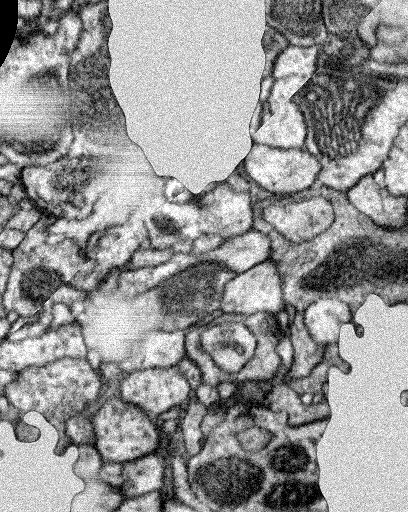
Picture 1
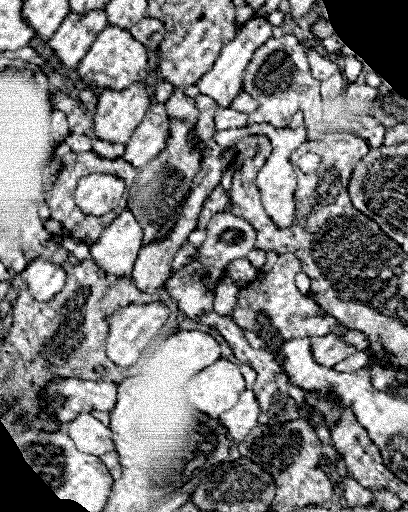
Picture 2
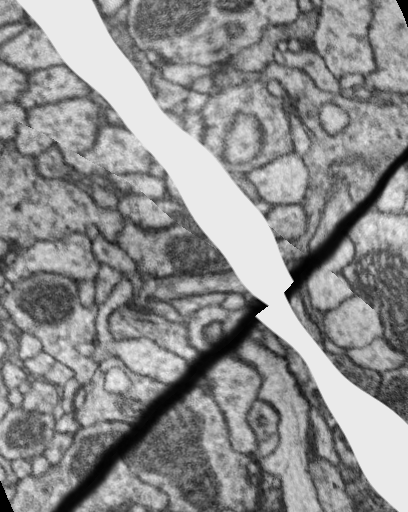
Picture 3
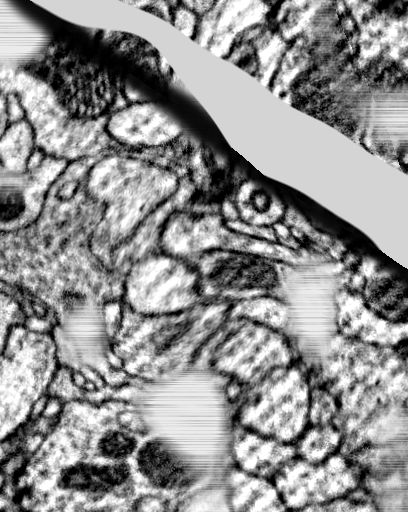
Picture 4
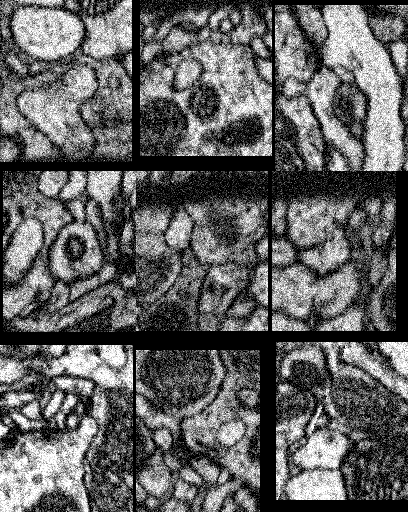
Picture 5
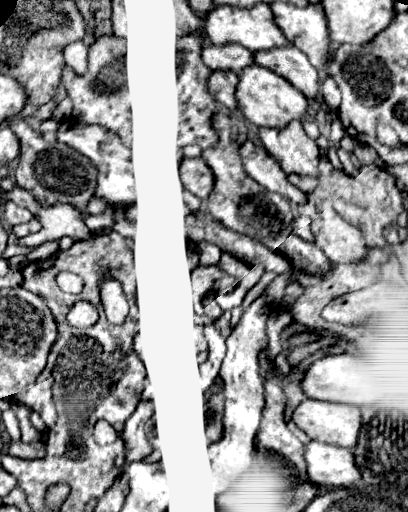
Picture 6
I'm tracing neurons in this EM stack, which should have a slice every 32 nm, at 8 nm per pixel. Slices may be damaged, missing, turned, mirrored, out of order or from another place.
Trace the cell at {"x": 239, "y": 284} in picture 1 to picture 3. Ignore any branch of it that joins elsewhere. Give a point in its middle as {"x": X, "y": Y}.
{"x": 287, "y": 179}

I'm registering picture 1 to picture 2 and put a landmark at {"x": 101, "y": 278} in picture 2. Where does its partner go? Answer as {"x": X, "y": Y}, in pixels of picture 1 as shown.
{"x": 286, "y": 280}

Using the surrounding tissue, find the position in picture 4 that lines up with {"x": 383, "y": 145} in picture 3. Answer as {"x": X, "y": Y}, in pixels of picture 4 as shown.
{"x": 41, "y": 251}

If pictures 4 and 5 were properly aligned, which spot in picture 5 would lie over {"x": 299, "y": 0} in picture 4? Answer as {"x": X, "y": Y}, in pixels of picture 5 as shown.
{"x": 292, "y": 44}

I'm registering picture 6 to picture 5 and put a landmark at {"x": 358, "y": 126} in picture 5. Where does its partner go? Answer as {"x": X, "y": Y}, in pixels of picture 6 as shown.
{"x": 216, "y": 412}

